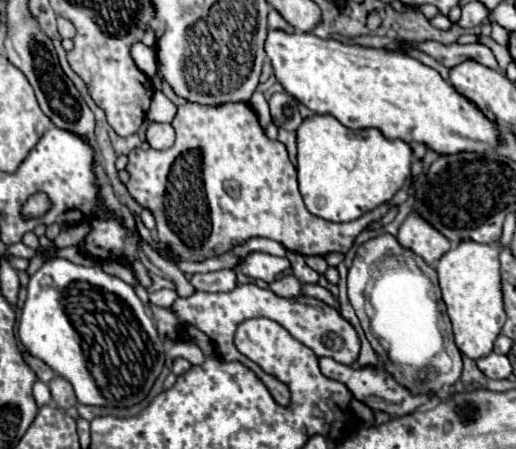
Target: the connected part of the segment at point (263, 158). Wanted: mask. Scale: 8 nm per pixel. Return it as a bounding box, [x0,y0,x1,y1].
[126,102,390,262]

